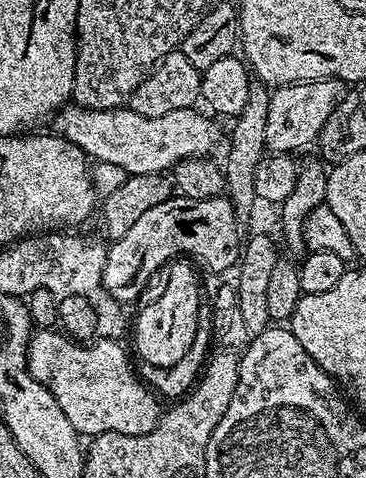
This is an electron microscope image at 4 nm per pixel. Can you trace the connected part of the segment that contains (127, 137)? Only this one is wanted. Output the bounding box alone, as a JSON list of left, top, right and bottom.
[53,105,219,175]

